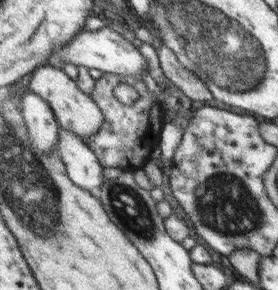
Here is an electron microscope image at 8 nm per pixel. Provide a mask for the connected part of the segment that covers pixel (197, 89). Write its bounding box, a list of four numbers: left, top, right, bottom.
[156,44,213,102]

